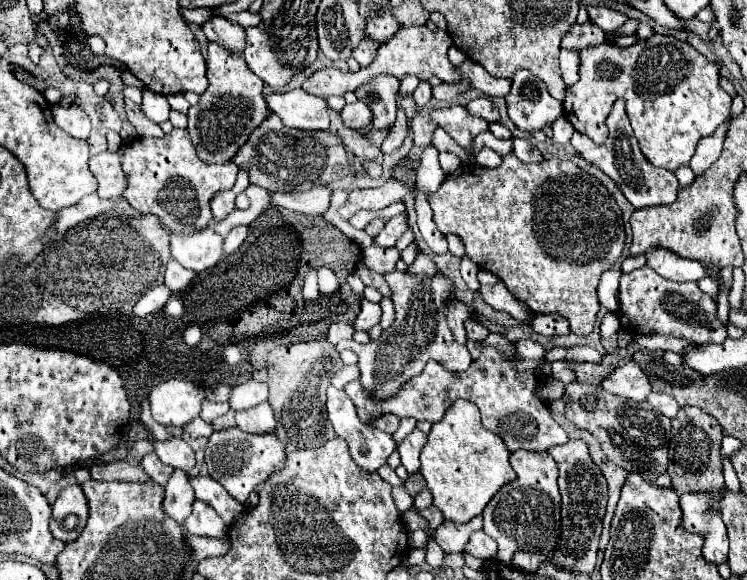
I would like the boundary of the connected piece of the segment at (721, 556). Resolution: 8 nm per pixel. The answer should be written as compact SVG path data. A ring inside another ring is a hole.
M721 494L717 496L717 500L713 500L713 508L709 508L709 500L705 500L705 496L681 496L681 510L685 510L685 528L689 528L691 532L701 532L705 536L705 558L709 562L715 564L723 564L723 560L727 560L727 552L729 552L729 540L727 540L727 530L723 520L719 518L719 500Z

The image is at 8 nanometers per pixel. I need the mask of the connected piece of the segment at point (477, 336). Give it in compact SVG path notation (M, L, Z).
M467 320L465 330L467 330L467 338L473 340L473 342L483 342L487 338L487 334L489 334L489 330L477 320Z

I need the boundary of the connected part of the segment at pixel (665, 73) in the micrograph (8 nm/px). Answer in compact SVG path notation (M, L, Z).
M657 32L649 40L641 40L629 48L621 48L615 44L601 44L593 48L585 48L581 52L581 70L579 70L579 82L567 88L563 110L567 120L573 124L577 132L593 140L595 144L603 144L609 136L605 118L611 112L611 106L617 98L627 100L627 114L633 126L633 132L637 136L639 148L649 160L649 164L657 168L665 168L669 172L675 172L681 166L687 166L695 146L701 138L711 136L715 128L725 122L725 118L731 112L731 96L719 86L719 68L715 62L707 60L703 54L699 54L691 44L665 34L665 40L661 40L661 32Z

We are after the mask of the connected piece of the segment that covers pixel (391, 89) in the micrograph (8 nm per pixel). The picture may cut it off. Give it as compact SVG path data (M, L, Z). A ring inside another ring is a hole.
M381 76L355 90L357 98L365 100L365 104L369 104L369 108L373 108L373 120L361 132L369 135L375 130L392 126L397 118L397 104L395 104L397 88L399 88L397 78Z

